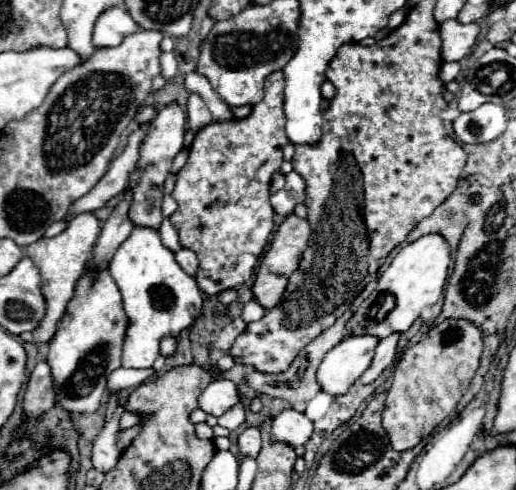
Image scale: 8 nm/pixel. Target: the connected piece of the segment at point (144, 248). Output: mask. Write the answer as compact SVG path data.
M134 226L131 236L115 252L109 270L123 294L125 314L129 316L123 368L149 368L159 356L161 340L177 338L201 316L203 292L195 278L175 262L173 252L163 246L159 234L143 227Z

